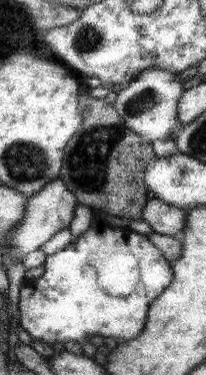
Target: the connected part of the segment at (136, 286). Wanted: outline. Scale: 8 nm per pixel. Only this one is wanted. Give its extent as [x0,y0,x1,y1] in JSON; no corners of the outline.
[18,223,173,344]

